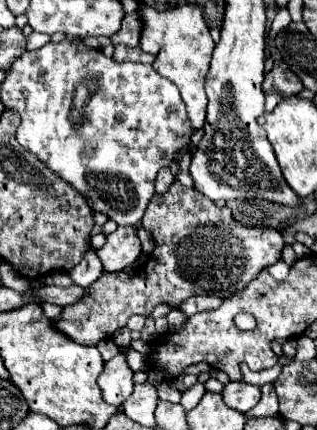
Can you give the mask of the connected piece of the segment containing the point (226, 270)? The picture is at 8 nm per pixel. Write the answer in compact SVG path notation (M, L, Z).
M174 183L164 195L154 195L150 199L142 219L142 227L152 233L156 243L154 251L148 257L148 263L134 273L102 273L102 277L86 289L86 297L82 297L82 301L66 305L60 317L50 319L54 329L80 345L98 345L100 341L104 341L106 337L110 339L118 329L122 329L132 315L150 315L156 305L166 303L170 307L180 307L180 303L192 295L218 295L222 299L230 297L232 293L244 289L268 265L276 263L284 247L284 239L278 229L248 227L236 221L228 207L218 209L214 201L210 201L196 189L182 187L180 183Z

